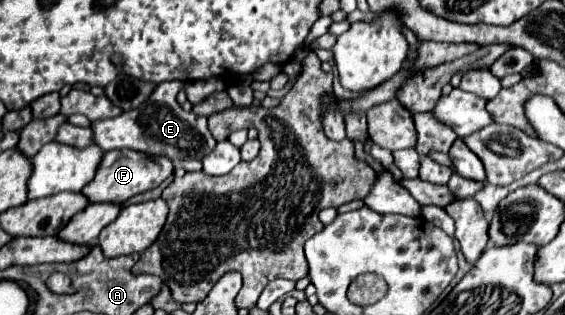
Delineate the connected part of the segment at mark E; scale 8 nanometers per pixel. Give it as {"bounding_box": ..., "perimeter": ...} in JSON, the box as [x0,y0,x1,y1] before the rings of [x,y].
{"bounding_box":[90,82,216,160],"perimeter":[[[164,82],[154,88],[148,102],[140,108],[134,108],[130,112],[122,112],[120,116],[112,120],[94,120],[90,124],[92,128],[92,140],[96,146],[100,146],[104,152],[118,150],[118,148],[130,148],[144,154],[154,156],[168,156],[174,160],[188,160],[188,158],[204,158],[214,146],[216,140],[208,130],[206,118],[198,118],[192,112],[184,112],[178,102],[174,102],[178,90],[184,86],[184,82]]]}

